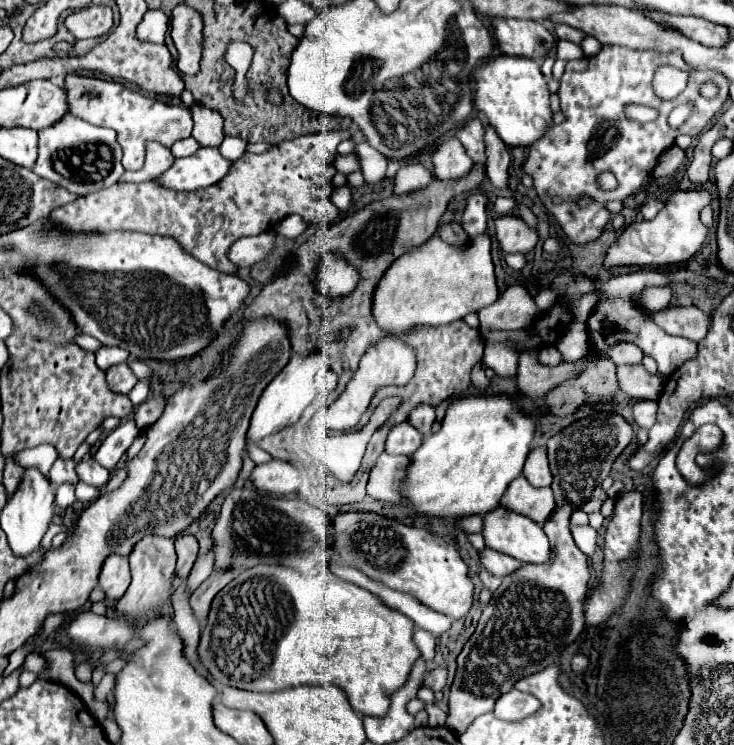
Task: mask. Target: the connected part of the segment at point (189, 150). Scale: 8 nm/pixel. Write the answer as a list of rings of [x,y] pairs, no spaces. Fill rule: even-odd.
[[[184,138],[184,140],[178,140],[174,146],[172,146],[172,154],[176,158],[182,158],[182,156],[192,156],[196,150],[200,148],[198,140],[196,138]]]

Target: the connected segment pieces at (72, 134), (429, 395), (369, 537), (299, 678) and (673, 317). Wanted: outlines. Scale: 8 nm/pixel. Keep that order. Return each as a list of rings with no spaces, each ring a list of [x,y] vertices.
[[[64,116],[64,120],[56,122],[52,128],[44,128],[38,132],[40,138],[40,156],[34,164],[34,172],[42,178],[60,184],[68,192],[76,196],[86,196],[88,192],[102,190],[118,182],[124,172],[120,166],[122,150],[116,142],[116,132],[108,128],[100,128],[88,124],[76,116]]]
[[[464,320],[438,328],[416,328],[408,340],[418,354],[418,368],[414,380],[408,384],[408,390],[402,390],[404,404],[396,410],[394,424],[404,422],[416,404],[438,406],[444,400],[460,398],[470,388],[470,370],[482,360],[482,334],[480,330],[470,328]]]
[[[348,512],[334,518],[336,548],[344,564],[358,568],[366,576],[384,582],[386,586],[414,596],[424,606],[446,614],[452,620],[464,618],[472,606],[474,586],[468,578],[468,566],[450,542],[436,542],[436,536],[422,528],[412,528],[396,520]]]
[[[264,564],[260,568],[244,570],[228,586],[224,586],[220,590],[220,596],[214,598],[208,622],[206,622],[206,626],[202,630],[202,636],[200,636],[198,656],[200,656],[200,662],[204,664],[204,668],[216,678],[216,682],[224,684],[224,686],[234,686],[234,688],[242,688],[242,690],[256,690],[256,692],[274,692],[274,690],[286,690],[286,688],[302,686],[302,684],[308,684],[308,686],[312,686],[312,684],[332,684],[332,686],[338,686],[346,692],[352,708],[358,714],[362,714],[362,716],[386,716],[388,706],[390,706],[390,696],[408,682],[408,674],[410,674],[414,662],[420,658],[420,650],[416,648],[416,644],[412,640],[412,626],[414,626],[414,622],[410,618],[406,618],[398,610],[392,610],[392,608],[384,606],[382,600],[378,596],[374,596],[372,592],[334,576],[330,572],[330,568],[326,568],[326,566],[320,568],[312,576],[302,576],[302,574],[290,572],[290,568],[286,568],[286,566],[268,566],[268,564]]]
[[[694,305],[680,306],[676,310],[672,308],[672,310],[666,310],[666,312],[658,312],[654,316],[654,320],[670,335],[700,342],[708,334],[712,314],[706,314]]]

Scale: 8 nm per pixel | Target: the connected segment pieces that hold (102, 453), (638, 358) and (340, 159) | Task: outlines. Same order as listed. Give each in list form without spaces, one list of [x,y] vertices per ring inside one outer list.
[[[122,420],[120,426],[114,428],[102,440],[100,448],[94,454],[96,462],[112,472],[116,468],[116,464],[120,462],[120,458],[126,454],[126,450],[132,446],[132,442],[138,434],[140,434],[140,430],[136,428],[136,424],[132,424],[132,420]]]
[[[616,344],[608,354],[618,366],[620,364],[640,364],[644,358],[644,352],[636,344]]]
[[[346,154],[346,156],[336,156],[332,160],[332,166],[336,168],[336,172],[342,172],[342,174],[350,174],[350,172],[356,172],[360,170],[360,164],[358,164],[358,158],[354,154]]]

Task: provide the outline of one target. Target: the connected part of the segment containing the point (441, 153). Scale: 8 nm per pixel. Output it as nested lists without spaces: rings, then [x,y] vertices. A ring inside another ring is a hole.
[[[446,138],[432,156],[432,164],[434,164],[434,174],[440,180],[464,178],[474,168],[472,158],[466,154],[458,138]]]

